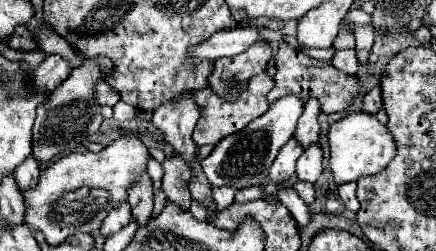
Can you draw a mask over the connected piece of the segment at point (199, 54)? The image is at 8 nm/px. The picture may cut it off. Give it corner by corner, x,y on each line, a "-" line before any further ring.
239,24
233,30
215,32
205,42
201,42
197,46
191,46
187,54
191,58
197,58
197,60
217,60
217,58
223,58
223,56
241,54
257,40
261,40
261,36
257,34
255,28

